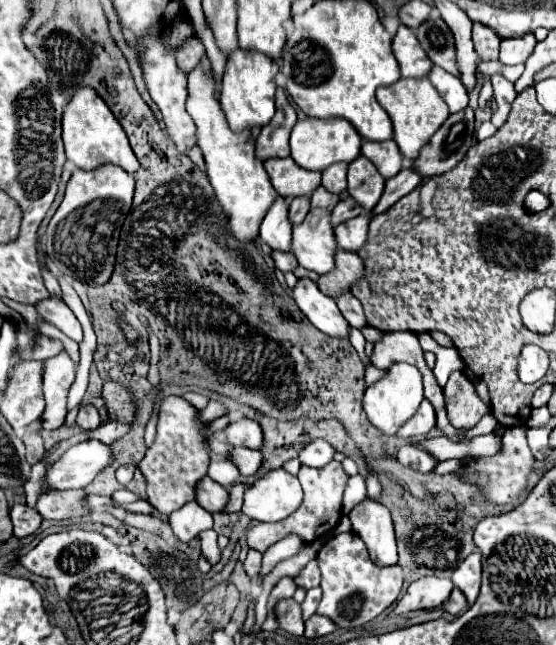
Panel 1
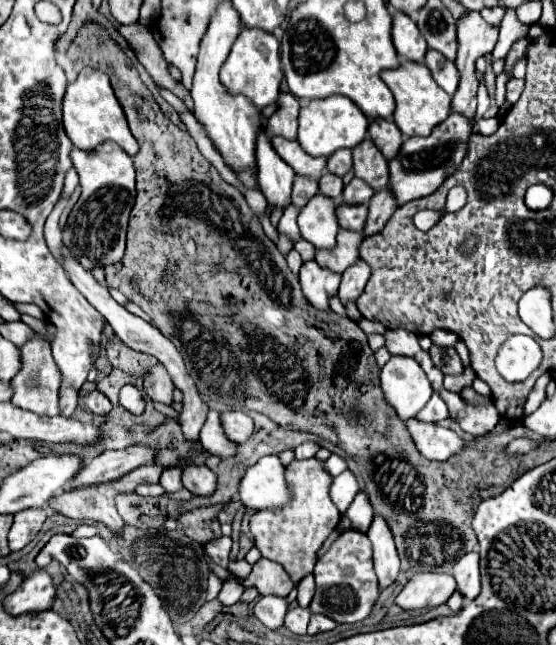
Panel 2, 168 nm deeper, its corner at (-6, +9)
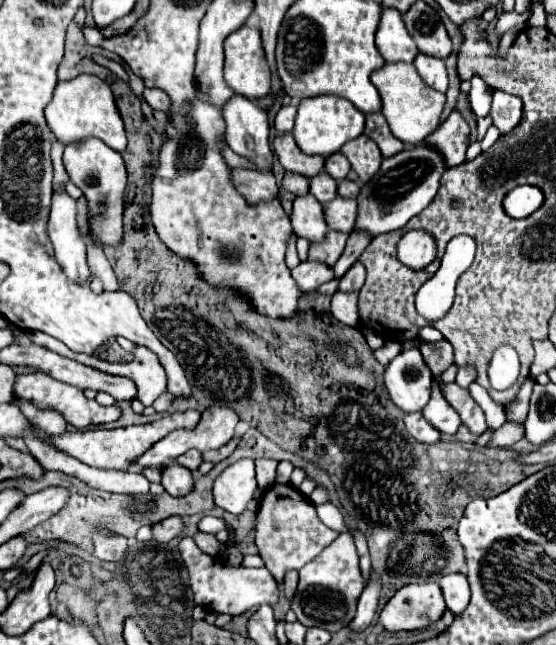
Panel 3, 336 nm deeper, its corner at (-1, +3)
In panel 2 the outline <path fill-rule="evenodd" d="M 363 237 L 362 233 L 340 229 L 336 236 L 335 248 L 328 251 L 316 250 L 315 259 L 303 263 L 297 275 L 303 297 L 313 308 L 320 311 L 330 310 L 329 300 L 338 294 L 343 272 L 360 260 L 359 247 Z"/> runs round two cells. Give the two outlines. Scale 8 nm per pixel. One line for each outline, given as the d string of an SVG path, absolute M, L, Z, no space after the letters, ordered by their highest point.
M340 229L335 248L328 251L316 250L315 261L330 272L343 274L347 268L360 260L359 247L364 235L351 230Z
M315 260L303 263L297 275L307 302L316 310L330 310L329 300L338 294L342 275L321 268Z

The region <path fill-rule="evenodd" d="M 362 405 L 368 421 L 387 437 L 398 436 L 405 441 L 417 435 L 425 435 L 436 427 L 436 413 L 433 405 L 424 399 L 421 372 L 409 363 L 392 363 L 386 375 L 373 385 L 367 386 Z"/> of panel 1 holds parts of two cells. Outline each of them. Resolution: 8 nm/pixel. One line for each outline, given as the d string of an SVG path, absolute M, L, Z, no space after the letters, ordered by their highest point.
M392 363L379 381L367 386L363 397L363 410L367 414L368 421L384 435L396 436L399 428L409 421L421 406L424 399L424 386L421 372L409 363Z
M423 399L415 415L399 428L396 436L402 437L405 441L406 439L417 437L417 435L425 435L434 427L436 427L436 413L433 405L427 399Z

